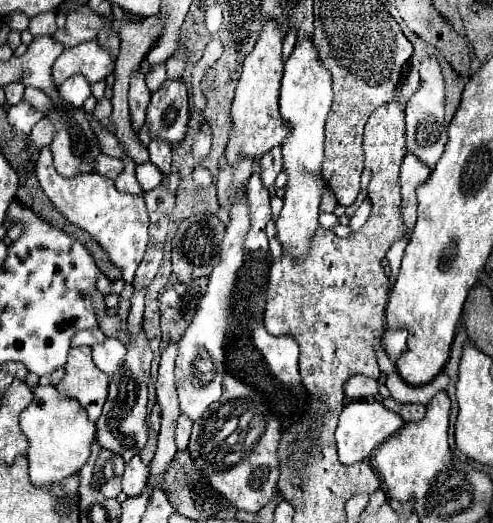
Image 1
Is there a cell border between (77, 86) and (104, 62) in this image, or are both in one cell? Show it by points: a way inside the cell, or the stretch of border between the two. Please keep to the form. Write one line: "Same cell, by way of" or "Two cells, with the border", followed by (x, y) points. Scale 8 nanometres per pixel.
Two cells, with the border (57, 89), (62, 83), (65, 83), (67, 80), (69, 80), (70, 77), (73, 77), (74, 75), (83, 75), (91, 84)

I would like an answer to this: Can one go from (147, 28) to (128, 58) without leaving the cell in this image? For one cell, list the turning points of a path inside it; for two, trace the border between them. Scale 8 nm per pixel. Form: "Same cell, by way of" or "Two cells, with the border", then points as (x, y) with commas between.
Same cell, by way of (143, 45)

